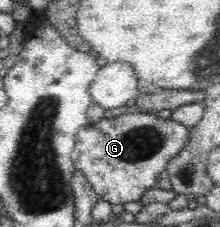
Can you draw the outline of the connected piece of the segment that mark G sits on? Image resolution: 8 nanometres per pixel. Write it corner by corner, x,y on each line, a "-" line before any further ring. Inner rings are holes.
129,111
117,117
104,117
95,123
87,122
76,134
75,150
72,155
76,170
81,170
101,199
110,204
137,202
143,192
156,186
155,176
163,175
165,166
186,146
190,129
171,118

